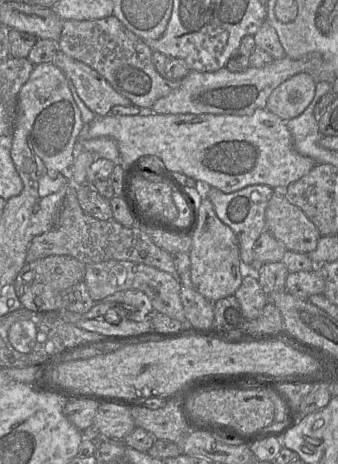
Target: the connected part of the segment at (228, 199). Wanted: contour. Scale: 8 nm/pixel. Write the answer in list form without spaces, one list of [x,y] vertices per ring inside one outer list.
[[[250,185],[229,194],[211,187],[207,193],[207,197],[212,203],[217,217],[229,226],[236,235],[240,258],[246,265],[253,262],[255,242],[261,233],[266,230],[265,212],[274,191],[267,185]]]

